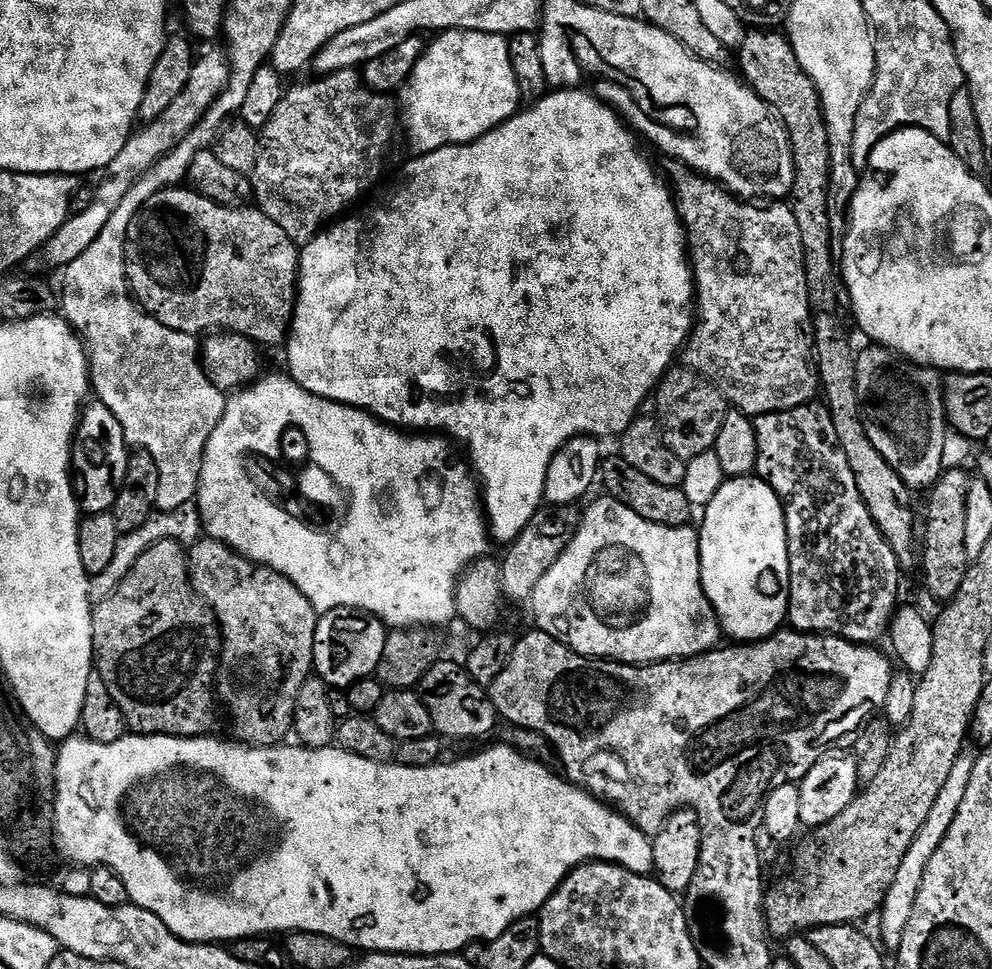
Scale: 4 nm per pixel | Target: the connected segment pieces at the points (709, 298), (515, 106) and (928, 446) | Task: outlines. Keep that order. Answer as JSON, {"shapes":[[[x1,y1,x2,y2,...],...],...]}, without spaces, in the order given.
{"shapes":[[[679,162,669,163,667,183,670,185,672,195,676,201,676,209,680,215,680,220,684,223,684,234,688,238,688,251,690,253,690,263,692,266,692,275,696,281,696,305,698,315,692,334,688,338,687,344,682,349,683,367,691,368,694,372,699,372,708,381,718,389,724,399,735,411,745,412,753,418,766,414,767,412,785,412,791,408,797,408,803,404,809,403,813,399,811,388,812,384,804,375,807,374,808,368,804,365,804,351,809,351,810,344,804,341,804,328,806,332,806,312,803,307,795,308,792,304,768,304,768,300,784,300,788,296,788,288,784,284,804,284,804,251,799,236,789,234,784,237,780,232,768,232,768,216,760,208,755,208,755,203,745,202,737,198,728,191,727,188,716,183,715,180,708,179,698,172,693,172,685,164]],[[452,28,439,33,433,40,436,41,425,47,418,66,414,66,414,74,410,74,407,84,398,93,402,128,408,131,408,140,413,148,411,151,416,154,449,148,452,144,474,142,499,124,504,124,521,107,522,89,511,64,509,41,505,37,492,32,467,32]],[[868,346,864,353,861,351,856,357,856,388,862,393,866,434,870,434,870,442,874,442,878,454,894,466,898,478,902,478,908,488,931,489,945,471,944,447,950,437,950,425,944,415,944,376,937,369,913,364,888,348]]]}

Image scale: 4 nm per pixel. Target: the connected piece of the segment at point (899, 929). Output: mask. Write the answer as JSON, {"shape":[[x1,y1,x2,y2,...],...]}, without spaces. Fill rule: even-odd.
{"shape":[[968,750,961,752,954,762,954,770,950,770,950,778,946,778,946,786,942,786,934,807,930,809,930,815,926,818,926,822,922,822,922,830,918,830,914,842,910,842,910,850,906,850,906,858,902,858,902,866,898,866,898,874,894,874,894,882,890,882,890,890,886,890,884,905,880,907,878,913,880,932,884,935,882,944,885,949,899,950,902,946,906,926,910,926,910,918,914,914,918,890,922,890,922,878,926,874,926,866,930,866,930,858,934,858,934,850,942,846,946,838,946,830,950,830,950,822,954,822,954,817,958,815,958,806,962,806,962,798,966,798,966,786,970,786,970,774,976,765,976,756,970,752]]}

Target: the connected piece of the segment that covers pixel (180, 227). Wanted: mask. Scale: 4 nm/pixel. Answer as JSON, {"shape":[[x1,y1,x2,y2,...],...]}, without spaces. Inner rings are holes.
{"shape":[[188,186,163,188,161,192,154,194,154,198,150,198,140,207,138,214,132,220,132,225,126,238,124,261,126,262,128,286,136,303,148,315,154,317,158,322,162,322,162,326,166,326,170,330,197,338,203,337,205,334,220,333,247,336,257,346,265,346,264,344,283,345,288,339,288,334,292,327,292,315,296,312,296,293,300,275,300,252,298,251,298,245,286,234,286,230,282,230,282,226,278,226,278,222,274,222,269,216,265,216,255,206,219,204,210,198,200,196]]}

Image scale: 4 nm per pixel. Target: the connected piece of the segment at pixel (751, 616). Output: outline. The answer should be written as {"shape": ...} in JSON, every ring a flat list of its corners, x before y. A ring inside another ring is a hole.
{"shape":[[753,474,751,476,733,476,725,479,720,486,718,494,714,494,708,507,703,509,704,525,699,525,700,533,700,581,704,587,706,598,712,604,712,609,720,621,720,631,725,637,729,636,732,642,755,642,757,640,766,640,775,632,781,631,785,627,788,619,788,587,790,586,790,566,788,565,788,535,786,526,782,523,782,505,780,495,772,489,765,480]]}

